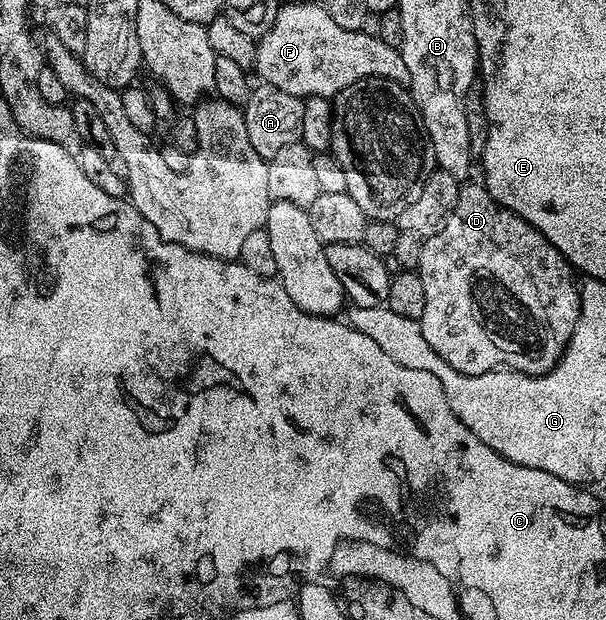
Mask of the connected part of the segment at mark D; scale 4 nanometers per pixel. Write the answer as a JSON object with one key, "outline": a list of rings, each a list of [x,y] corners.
{"outline":[[[465,182],[461,186],[458,205],[454,205],[454,213],[450,213],[446,229],[423,240],[421,245],[418,270],[426,292],[426,313],[422,313],[418,320],[422,337],[426,337],[430,349],[444,351],[444,347],[448,347],[448,351],[456,351],[456,355],[460,355],[460,343],[452,343],[452,339],[460,339],[460,315],[464,315],[464,306],[467,305],[486,341],[504,355],[504,359],[492,361],[492,365],[527,375],[533,374],[534,369],[545,368],[547,364],[555,366],[559,356],[553,354],[546,361],[548,349],[564,349],[574,333],[581,311],[578,279],[573,264],[568,262],[559,247],[553,245],[552,240],[542,237],[534,225],[496,203],[483,182],[472,182]]]}

